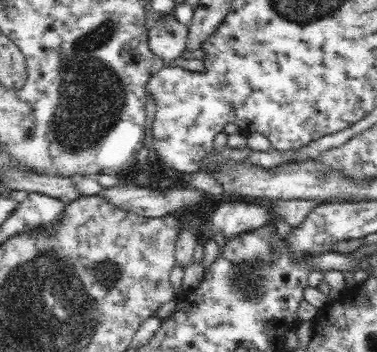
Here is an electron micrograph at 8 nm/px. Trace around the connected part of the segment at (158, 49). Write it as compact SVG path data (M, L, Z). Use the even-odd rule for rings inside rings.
M176 17L156 21L149 31L150 48L166 64L170 64L184 54L187 30L188 25L180 23Z

